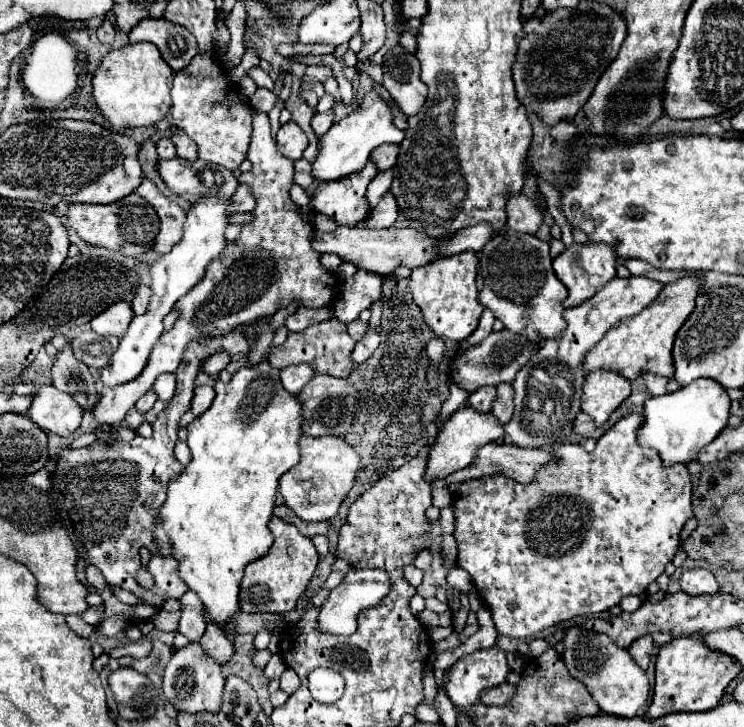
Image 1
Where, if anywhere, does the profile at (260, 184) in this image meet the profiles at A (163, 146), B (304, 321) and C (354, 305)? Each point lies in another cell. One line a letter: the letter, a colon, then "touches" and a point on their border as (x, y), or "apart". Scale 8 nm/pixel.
A: apart
B: touches (315, 308)
C: touches (337, 292)

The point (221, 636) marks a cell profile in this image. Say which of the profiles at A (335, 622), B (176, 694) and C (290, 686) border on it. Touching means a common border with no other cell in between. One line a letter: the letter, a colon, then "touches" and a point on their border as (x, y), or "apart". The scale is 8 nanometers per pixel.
A: apart
B: touches (208, 654)
C: apart

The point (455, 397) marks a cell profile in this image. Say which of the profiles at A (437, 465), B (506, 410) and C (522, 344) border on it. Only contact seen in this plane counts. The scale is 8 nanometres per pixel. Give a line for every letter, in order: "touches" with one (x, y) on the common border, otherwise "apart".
A: touches (451, 415)
B: apart
C: touches (460, 385)

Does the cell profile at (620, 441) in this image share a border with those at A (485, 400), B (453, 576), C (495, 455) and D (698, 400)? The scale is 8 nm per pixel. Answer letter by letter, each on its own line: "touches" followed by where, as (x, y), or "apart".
A: apart
B: touches (468, 573)
C: touches (509, 477)
D: touches (653, 449)

